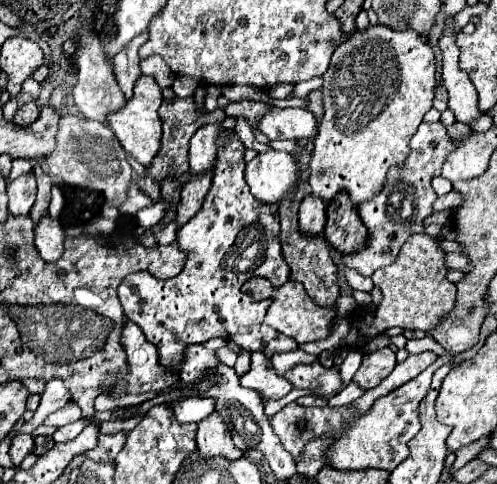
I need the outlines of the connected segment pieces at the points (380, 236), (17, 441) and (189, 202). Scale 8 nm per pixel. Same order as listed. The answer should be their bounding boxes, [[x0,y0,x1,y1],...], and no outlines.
[[341,122,457,276],[9,434,33,466],[175,168,213,226]]

